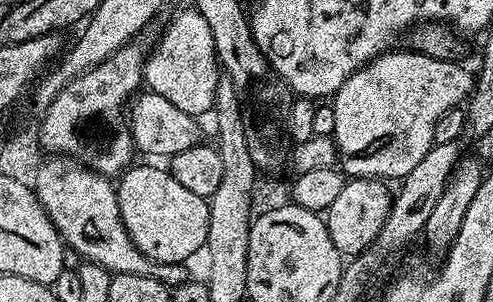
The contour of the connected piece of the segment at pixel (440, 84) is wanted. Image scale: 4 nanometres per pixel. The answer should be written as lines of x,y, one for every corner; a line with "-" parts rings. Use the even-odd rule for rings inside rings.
390,50
384,52
382,56
376,56
374,60
368,60
359,70
355,70
355,74
347,77
343,82
343,86
339,86
339,90
333,93
331,97
331,103
335,110
335,130
333,131
332,137
333,141
337,144
339,167
341,171
345,173
346,177
359,180
397,182
407,174
411,174
411,170
415,170
415,166
419,166
419,162
425,160
425,155
431,151
434,146
433,135
435,134
435,122
439,122
439,118
443,118
443,114
447,114
447,110
464,105
475,87
474,73
472,71
469,73
468,70
464,68
464,63
456,60
431,58
427,54
414,52
412,50
404,50
405,52
397,51
398,50

